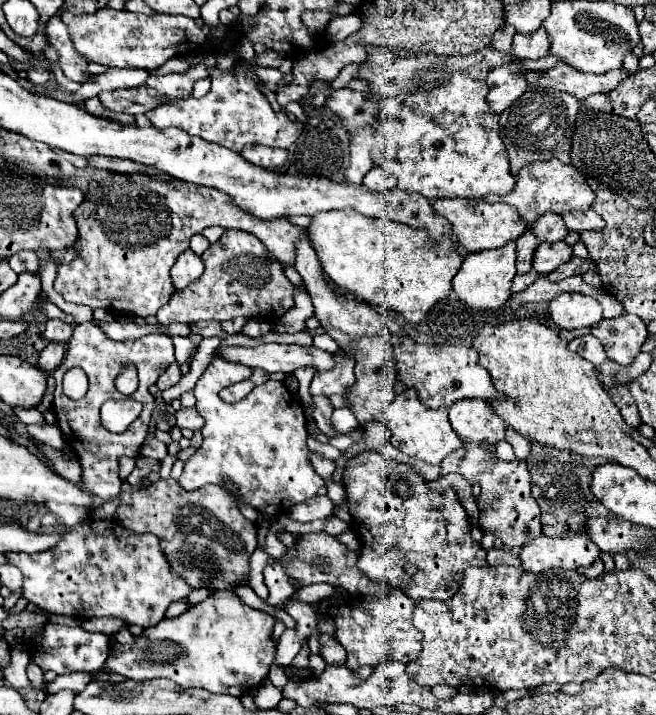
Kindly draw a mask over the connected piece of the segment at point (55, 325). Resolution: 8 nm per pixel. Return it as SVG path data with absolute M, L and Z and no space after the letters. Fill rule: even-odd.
M48 320L46 322L44 336L50 342L62 342L62 344L66 344L70 340L70 334L72 334L72 326L70 324L66 324L62 320Z

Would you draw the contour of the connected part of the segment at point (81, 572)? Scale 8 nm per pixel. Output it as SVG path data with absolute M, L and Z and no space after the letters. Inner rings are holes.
M88 518L86 522L74 526L74 530L68 530L64 540L58 542L54 550L32 556L24 552L10 552L8 556L10 562L22 570L22 597L50 614L68 614L82 620L92 616L116 616L126 624L148 628L156 626L164 618L164 612L172 602L182 600L192 592L190 586L186 586L186 582L182 582L182 578L170 570L170 564L166 562L160 542L154 534L136 534L114 520Z

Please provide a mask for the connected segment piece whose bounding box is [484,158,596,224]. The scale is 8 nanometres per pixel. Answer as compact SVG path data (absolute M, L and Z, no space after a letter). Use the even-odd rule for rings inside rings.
M552 158L548 162L534 162L530 166L524 166L516 174L516 188L510 194L504 196L486 196L484 200L494 204L494 202L504 202L510 204L518 210L520 218L526 220L528 224L534 224L544 212L568 212L568 210L588 210L594 202L596 194L588 186L586 178L570 164L562 164L558 158Z

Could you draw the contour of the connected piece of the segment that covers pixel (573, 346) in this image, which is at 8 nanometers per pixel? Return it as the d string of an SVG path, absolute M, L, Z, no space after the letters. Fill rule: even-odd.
M584 334L580 338L574 338L568 346L570 346L570 350L574 350L576 354L580 354L584 360L592 362L594 366L598 366L604 360L608 360L606 352L604 352L604 346L592 334Z

